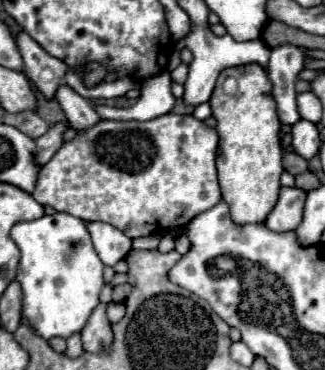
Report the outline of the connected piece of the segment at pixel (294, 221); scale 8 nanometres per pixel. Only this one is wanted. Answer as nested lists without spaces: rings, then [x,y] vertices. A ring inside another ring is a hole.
[[[281,188],[277,204],[265,220],[267,228],[273,232],[295,230],[303,220],[305,198],[307,198],[307,192],[301,188]]]

